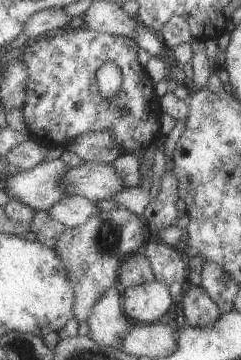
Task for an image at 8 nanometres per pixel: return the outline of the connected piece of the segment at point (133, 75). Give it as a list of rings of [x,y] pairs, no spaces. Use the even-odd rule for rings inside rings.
[[[90,28],[77,29],[69,33],[55,35],[55,37],[45,37],[23,48],[23,61],[27,63],[29,77],[27,77],[27,101],[23,105],[23,114],[27,121],[28,133],[33,140],[39,141],[41,145],[48,148],[69,147],[69,143],[89,131],[105,131],[110,128],[115,143],[119,145],[122,154],[129,153],[137,157],[140,164],[144,161],[145,155],[151,144],[165,137],[161,133],[161,119],[164,115],[159,96],[155,93],[155,79],[149,75],[146,69],[139,63],[137,53],[139,45],[131,37],[123,35],[110,35]],[[113,61],[115,65],[121,67],[124,74],[123,87],[115,99],[105,99],[101,97],[99,83],[97,83],[97,71],[101,69],[103,63]]]

